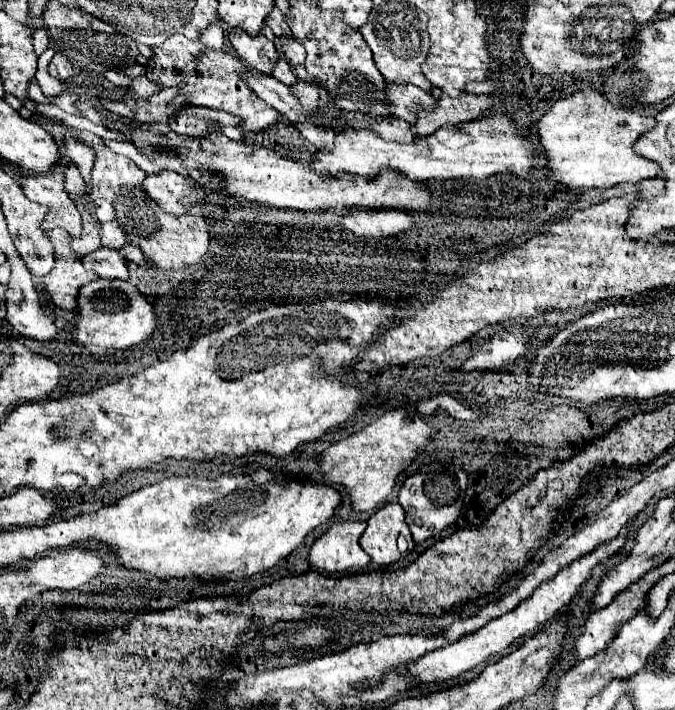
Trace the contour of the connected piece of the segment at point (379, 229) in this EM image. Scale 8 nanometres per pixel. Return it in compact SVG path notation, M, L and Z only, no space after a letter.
M366 209L350 213L342 219L342 227L352 231L358 237L396 237L402 231L414 227L412 215L404 211L386 211L386 209Z

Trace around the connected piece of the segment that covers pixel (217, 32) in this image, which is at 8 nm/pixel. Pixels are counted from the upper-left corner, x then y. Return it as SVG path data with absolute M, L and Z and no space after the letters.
M220 19L214 21L214 25L208 25L200 35L198 39L206 45L210 45L210 49L214 51L220 51L224 47L224 29L222 29L222 23Z

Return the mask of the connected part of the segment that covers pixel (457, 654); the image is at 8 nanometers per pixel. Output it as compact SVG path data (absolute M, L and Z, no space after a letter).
M622 529L620 535L606 543L606 545L600 545L598 549L594 549L592 553L588 553L586 557L580 557L578 561L574 561L574 565L568 565L566 569L562 569L558 573L558 577L550 579L548 583L542 583L526 601L522 601L516 609L512 609L512 613L506 613L498 619L492 619L486 627L478 629L476 633L470 633L468 637L462 637L460 641L448 645L448 647L442 647L442 649L436 649L428 655L424 655L420 661L412 663L410 665L410 671L408 675L414 679L414 681L422 681L424 683L432 683L432 681L448 681L448 679L454 679L470 669L474 669L476 665L484 663L488 657L504 651L508 645L512 645L516 639L520 637L526 637L528 633L532 633L534 629L538 629L540 625L544 625L558 609L562 609L564 605L570 603L570 599L580 591L582 583L592 575L592 567L598 565L600 561L612 557L614 553L618 553L626 541L626 533L628 529Z

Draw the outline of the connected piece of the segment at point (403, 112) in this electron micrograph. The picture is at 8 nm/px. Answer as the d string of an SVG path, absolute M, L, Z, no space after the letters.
M388 83L386 99L390 103L390 113L398 119L414 123L414 117L422 113L422 109L434 109L438 99L432 93L426 93L414 85L396 85Z

